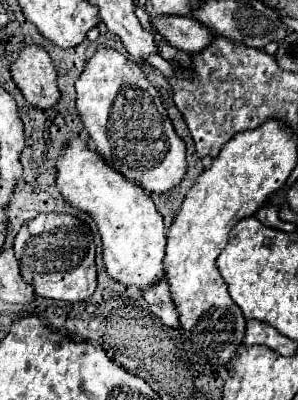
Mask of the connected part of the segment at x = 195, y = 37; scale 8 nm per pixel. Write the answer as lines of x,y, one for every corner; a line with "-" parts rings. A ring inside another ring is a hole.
155,16
153,26
171,46
187,54
199,54
215,36
201,22
187,16

